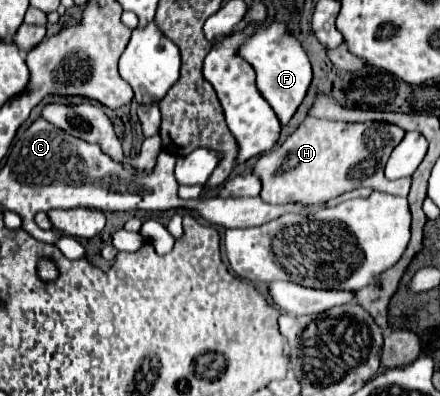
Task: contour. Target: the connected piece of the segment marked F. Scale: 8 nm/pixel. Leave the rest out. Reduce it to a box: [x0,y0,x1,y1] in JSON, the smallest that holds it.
[236,21,312,125]

